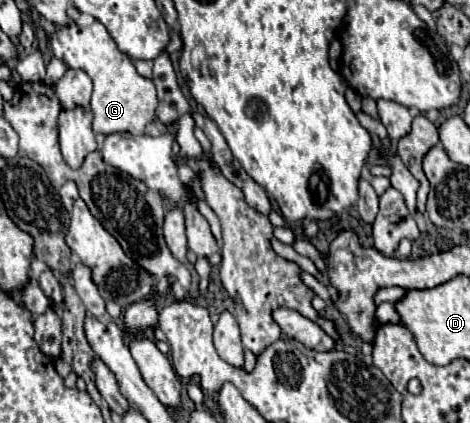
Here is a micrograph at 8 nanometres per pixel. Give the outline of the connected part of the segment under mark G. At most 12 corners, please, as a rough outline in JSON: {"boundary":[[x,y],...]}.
{"boundary":[[60,26],[54,56],[92,78],[96,134],[142,134],[158,106],[106,26]]}

